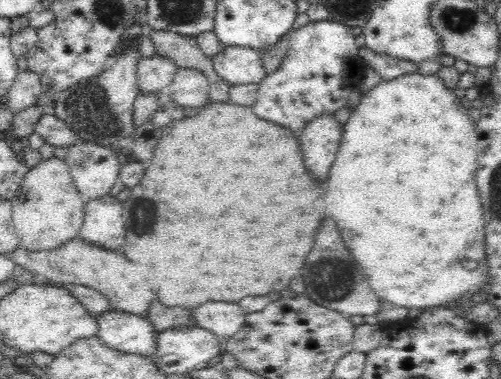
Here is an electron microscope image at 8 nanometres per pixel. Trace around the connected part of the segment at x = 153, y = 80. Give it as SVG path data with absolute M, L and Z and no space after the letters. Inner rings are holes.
M162 56L142 57L136 63L136 78L138 78L138 93L161 94L172 83L179 67Z

